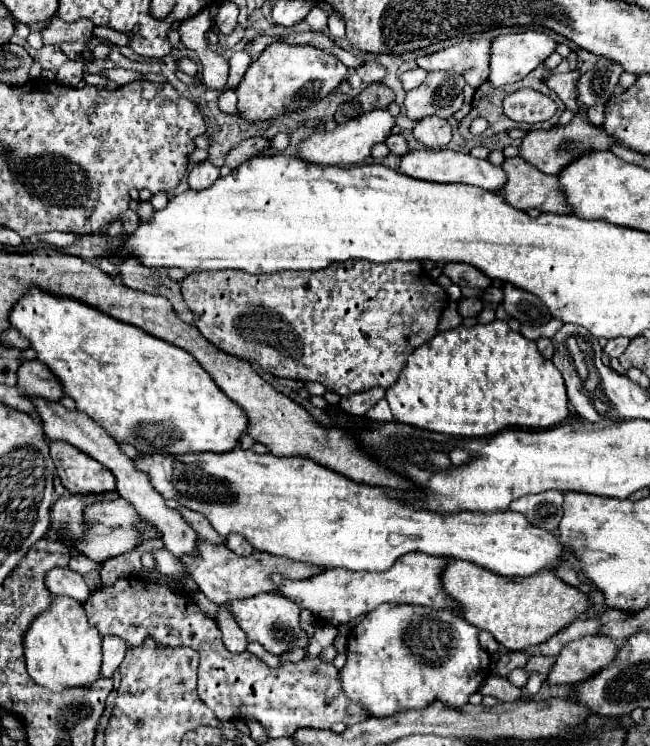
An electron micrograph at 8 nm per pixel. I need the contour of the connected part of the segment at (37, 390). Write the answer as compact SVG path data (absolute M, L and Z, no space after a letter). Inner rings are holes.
M25 361L17 371L17 387L23 395L43 397L45 401L57 401L63 397L61 385L55 375L39 361Z

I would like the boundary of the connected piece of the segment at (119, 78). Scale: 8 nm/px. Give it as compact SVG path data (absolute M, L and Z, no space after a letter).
M105 69L103 75L109 77L111 81L115 81L117 85L127 85L127 83L131 83L131 81L135 81L135 79L141 79L139 73L135 73L135 71L125 71L125 69Z

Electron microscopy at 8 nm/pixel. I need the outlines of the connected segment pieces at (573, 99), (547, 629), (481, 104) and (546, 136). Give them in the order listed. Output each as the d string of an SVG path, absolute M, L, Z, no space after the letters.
M569 71L569 73L559 73L559 75L549 75L547 85L559 95L559 99L565 103L565 107L571 113L579 113L579 103L577 103L577 79L579 71Z
M451 559L441 573L441 587L459 605L467 623L491 633L497 643L509 651L523 651L545 643L589 607L587 595L561 581L553 571L545 571L545 575L531 575L529 579L501 579L491 571L473 567L473 563Z
M523 81L521 83L515 83L513 87L491 87L491 83L483 83L477 91L475 91L475 97L473 97L473 103L471 103L471 111L469 115L459 123L459 133L465 141L471 141L473 135L469 133L469 125L475 117L485 117L489 121L489 127L487 131L481 135L481 137L491 137L495 133L501 133L501 131L509 131L509 129L515 129L515 127L523 127L525 125L519 125L515 121L509 121L503 113L503 97L507 97L509 93L517 91L523 87Z
M581 115L573 117L573 121L567 127L553 127L549 131L531 131L527 133L527 137L523 139L523 143L519 145L519 157L523 157L527 163L531 163L533 167L537 167L539 171L547 173L547 175L557 175L557 171L577 159L577 155L583 155L589 149L609 149L609 143L615 143L603 129L599 127L591 127L589 123L585 123L581 119Z

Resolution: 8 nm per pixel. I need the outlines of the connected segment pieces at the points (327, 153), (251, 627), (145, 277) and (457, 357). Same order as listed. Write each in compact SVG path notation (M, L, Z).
M377 109L369 111L363 115L363 119L351 119L347 123L337 125L333 131L323 131L323 133L313 133L307 139L303 139L297 145L295 157L317 167L335 167L335 165L357 165L363 163L371 155L371 147L375 143L381 143L387 139L391 127L395 125L393 115L387 109Z
M261 593L249 599L237 599L229 603L229 613L235 617L237 625L245 631L249 641L261 643L269 653L281 655L285 651L293 651L295 647L307 647L307 639L303 629L299 627L299 607L295 603L289 603L279 593Z
M127 257L119 263L119 271L121 271L121 283L123 285L169 299L173 309L179 313L179 317L185 319L185 315L189 315L189 321L191 321L193 315L181 297L179 281L169 279L167 269L161 269L161 267L151 269L151 267L145 267L143 263L139 263L135 257Z
M493 321L489 325L473 325L473 327L455 327L451 331L443 331L443 333L437 333L429 343L417 347L417 351L413 351L413 355L409 355L407 359L407 365L403 367L397 383L393 387L387 389L387 395L385 399L389 401L389 407L393 411L393 417L401 423L409 423L409 425L415 425L415 427L421 427L421 429L429 429L429 431L437 431L437 433L447 433L447 435L459 435L459 437L489 437L497 431L503 431L507 427L525 427L525 429L547 429L547 427L553 427L553 425L559 425L563 423L567 417L569 417L569 407L567 407L567 393L565 393L565 385L563 385L563 377L559 373L559 369L549 361L545 359L539 351L537 351L537 345L535 341L529 341L525 339L521 333L515 333L511 331L511 327L507 325L507 321Z

